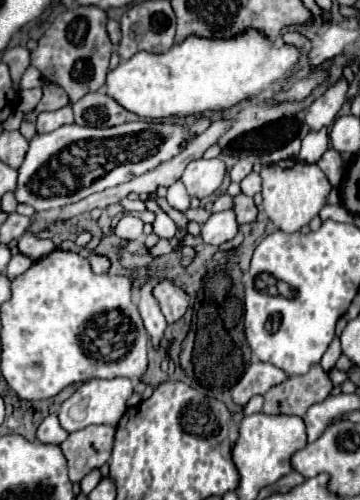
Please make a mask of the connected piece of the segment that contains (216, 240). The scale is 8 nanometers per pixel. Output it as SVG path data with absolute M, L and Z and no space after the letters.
M232 209L214 213L206 223L200 225L200 237L202 237L202 243L206 245L220 247L222 243L230 241L236 233L238 233L238 223L236 223L236 215Z

